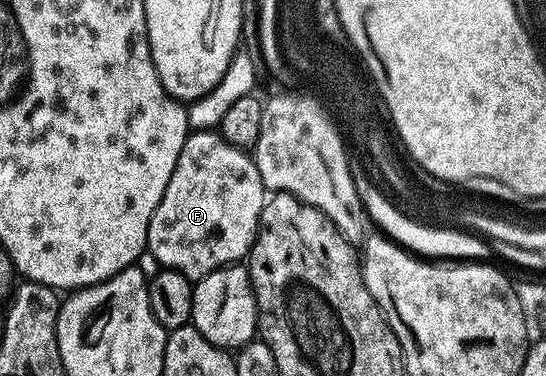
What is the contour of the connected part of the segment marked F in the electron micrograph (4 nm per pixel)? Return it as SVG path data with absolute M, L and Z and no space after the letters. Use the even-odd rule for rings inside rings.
M193 131L179 151L179 163L171 171L171 183L159 199L159 207L151 215L147 231L148 252L158 261L158 266L179 271L194 283L202 281L211 271L224 265L241 263L249 256L261 223L261 212L267 200L267 190L259 175L259 167L244 149L237 149L221 138L217 131Z

